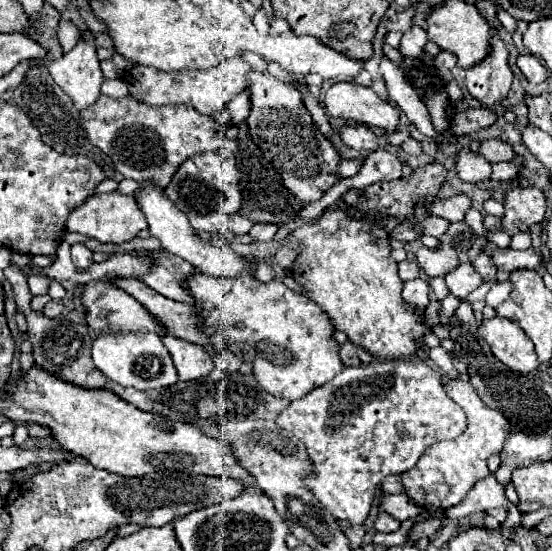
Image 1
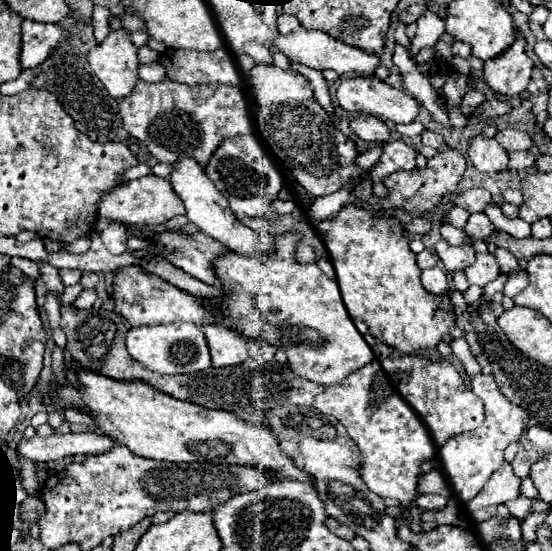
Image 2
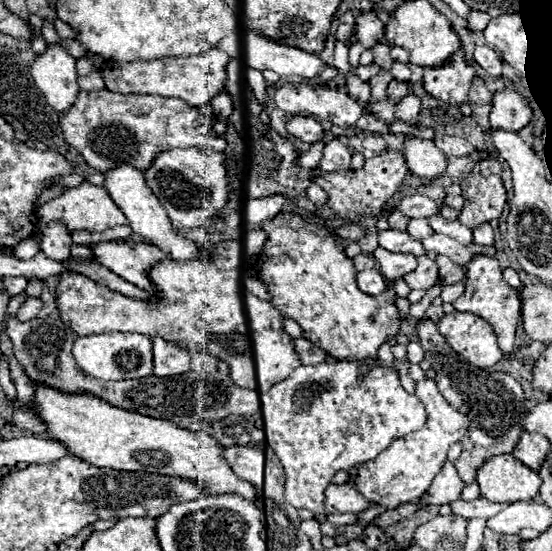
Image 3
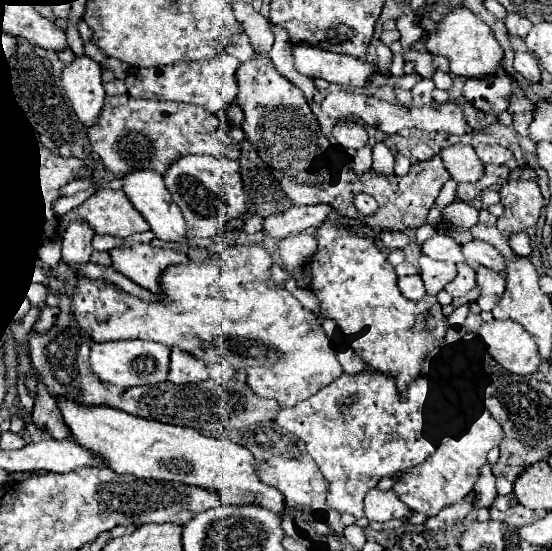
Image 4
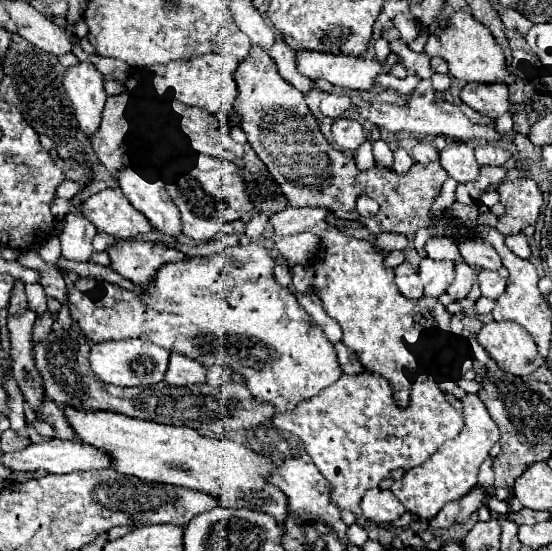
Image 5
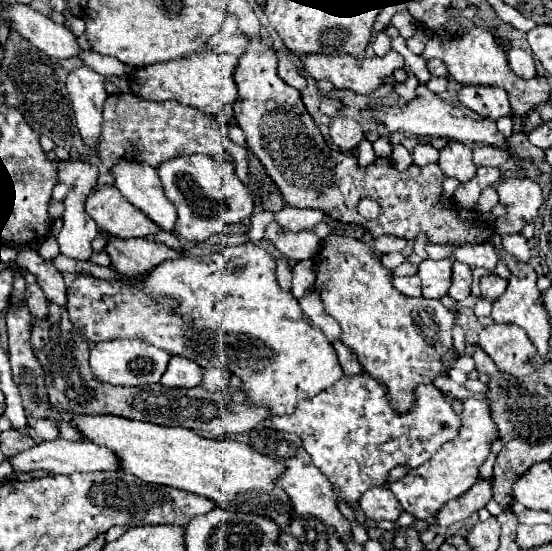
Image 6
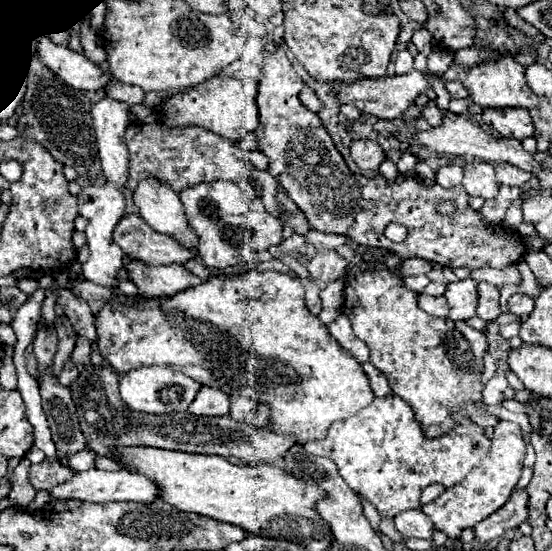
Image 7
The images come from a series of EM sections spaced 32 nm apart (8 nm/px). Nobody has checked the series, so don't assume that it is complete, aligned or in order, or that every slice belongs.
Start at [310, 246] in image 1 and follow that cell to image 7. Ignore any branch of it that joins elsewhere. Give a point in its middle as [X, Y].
[436, 364]

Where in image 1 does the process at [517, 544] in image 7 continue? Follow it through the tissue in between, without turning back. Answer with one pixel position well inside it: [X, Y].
[483, 550]

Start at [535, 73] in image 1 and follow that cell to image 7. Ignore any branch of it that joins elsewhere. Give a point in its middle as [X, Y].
[540, 80]

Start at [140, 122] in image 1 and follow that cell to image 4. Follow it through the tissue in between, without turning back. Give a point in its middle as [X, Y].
[132, 134]

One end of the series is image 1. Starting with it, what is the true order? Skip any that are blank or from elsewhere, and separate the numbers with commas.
1, 2, 3, 4, 5, 6, 7

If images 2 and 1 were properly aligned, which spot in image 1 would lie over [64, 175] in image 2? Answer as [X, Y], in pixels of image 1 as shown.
[31, 187]

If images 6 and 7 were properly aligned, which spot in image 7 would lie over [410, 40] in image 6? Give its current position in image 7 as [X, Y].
[432, 60]

